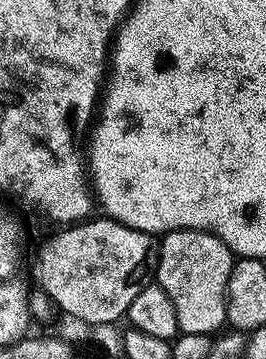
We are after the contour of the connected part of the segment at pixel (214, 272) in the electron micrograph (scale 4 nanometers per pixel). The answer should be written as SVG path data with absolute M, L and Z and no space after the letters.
M184 227L160 236L155 251L155 281L175 305L180 334L213 337L226 326L227 281L234 262L233 250L206 231Z

